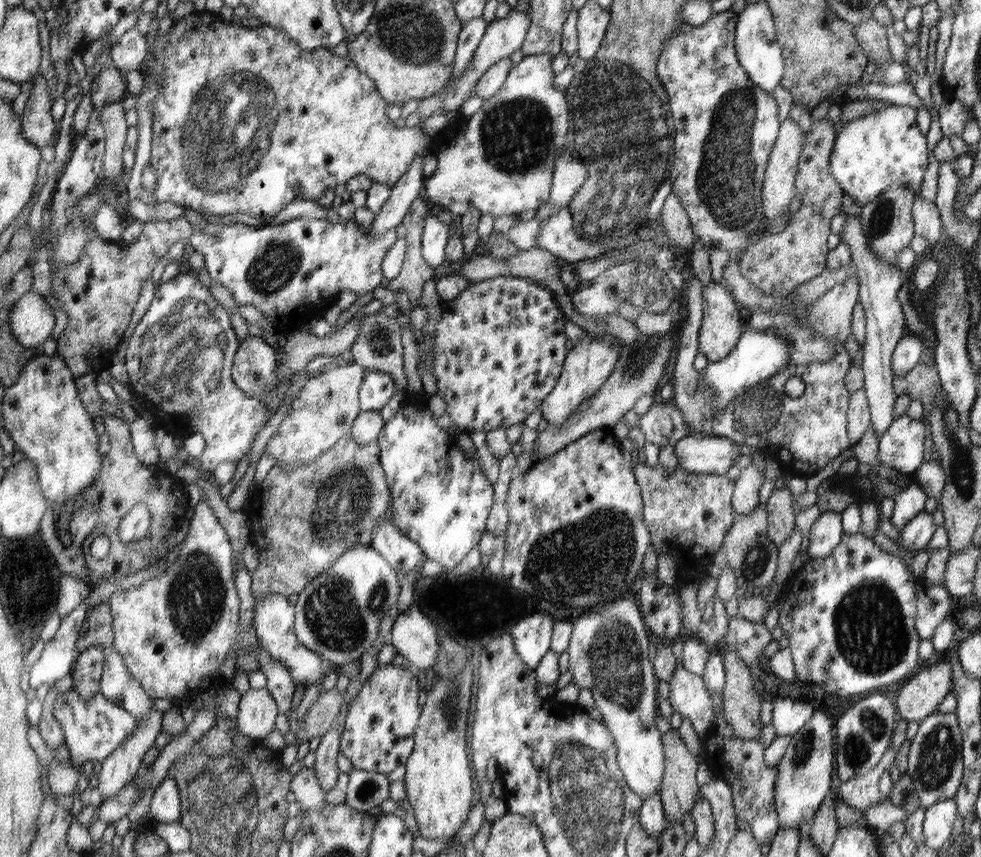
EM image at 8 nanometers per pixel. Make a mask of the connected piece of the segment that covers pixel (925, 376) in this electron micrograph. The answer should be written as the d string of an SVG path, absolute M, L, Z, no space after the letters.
M935 363L917 364L906 376L893 375L894 393L897 397L908 396L911 400L916 399L922 403L924 414L921 419L928 417L932 411L932 401L936 399L936 393L940 391L941 382Z

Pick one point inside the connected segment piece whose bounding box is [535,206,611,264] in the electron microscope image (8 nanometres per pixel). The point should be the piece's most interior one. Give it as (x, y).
(556, 235)

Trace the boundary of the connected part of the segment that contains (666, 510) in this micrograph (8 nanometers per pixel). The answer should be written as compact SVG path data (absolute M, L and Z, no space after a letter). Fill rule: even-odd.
M647 463L636 465L635 474L642 486L643 519L651 529L656 554L664 553L675 558L680 568L680 555L688 552L700 566L709 566L735 524L734 474L696 474L678 467L668 474L662 465L650 467Z

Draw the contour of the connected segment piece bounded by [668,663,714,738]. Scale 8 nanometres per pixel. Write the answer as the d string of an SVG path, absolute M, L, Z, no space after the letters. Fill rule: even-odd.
M678 663L668 681L669 701L673 710L687 718L692 728L703 738L713 725L714 706L703 678L688 672Z

